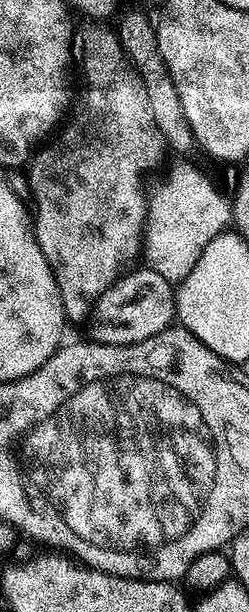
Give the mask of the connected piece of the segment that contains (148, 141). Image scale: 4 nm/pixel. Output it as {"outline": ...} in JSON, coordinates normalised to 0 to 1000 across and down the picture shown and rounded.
{"outline":[[[357,42],[329,56],[321,51],[317,75],[321,69],[325,114],[357,139],[341,147],[341,175],[249,216],[229,239],[153,243],[108,271],[116,310],[149,328],[149,350],[141,343],[124,363],[133,382],[189,431],[229,449],[237,484],[281,528],[337,528],[398,484],[490,446],[486,422],[554,417],[590,335],[586,312],[566,312],[566,289],[671,252],[663,225],[639,216],[639,203],[622,203],[622,190],[606,190],[590,142],[518,100],[482,60],[422,42]]]}

